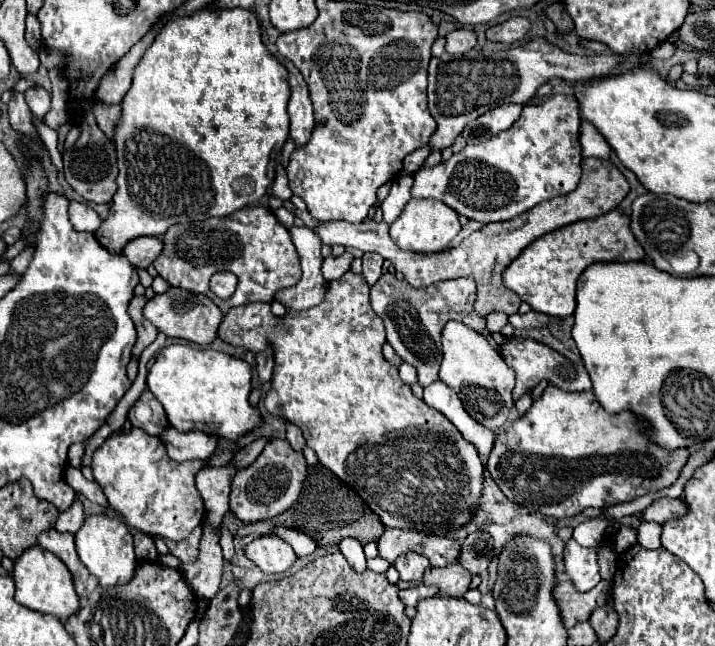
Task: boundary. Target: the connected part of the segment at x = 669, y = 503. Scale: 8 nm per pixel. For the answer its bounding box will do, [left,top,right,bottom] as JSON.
[643,498,687,524]

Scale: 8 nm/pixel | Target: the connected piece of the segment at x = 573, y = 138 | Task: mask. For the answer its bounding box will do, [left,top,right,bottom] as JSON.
[411,94,581,224]

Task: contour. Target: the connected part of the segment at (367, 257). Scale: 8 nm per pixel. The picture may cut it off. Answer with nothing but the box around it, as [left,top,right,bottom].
[363,254,383,286]

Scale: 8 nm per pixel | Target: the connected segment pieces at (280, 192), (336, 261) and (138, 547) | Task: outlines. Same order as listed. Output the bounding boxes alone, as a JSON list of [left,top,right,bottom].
[[271,164,293,202],[321,252,353,282],[135,532,159,562]]

